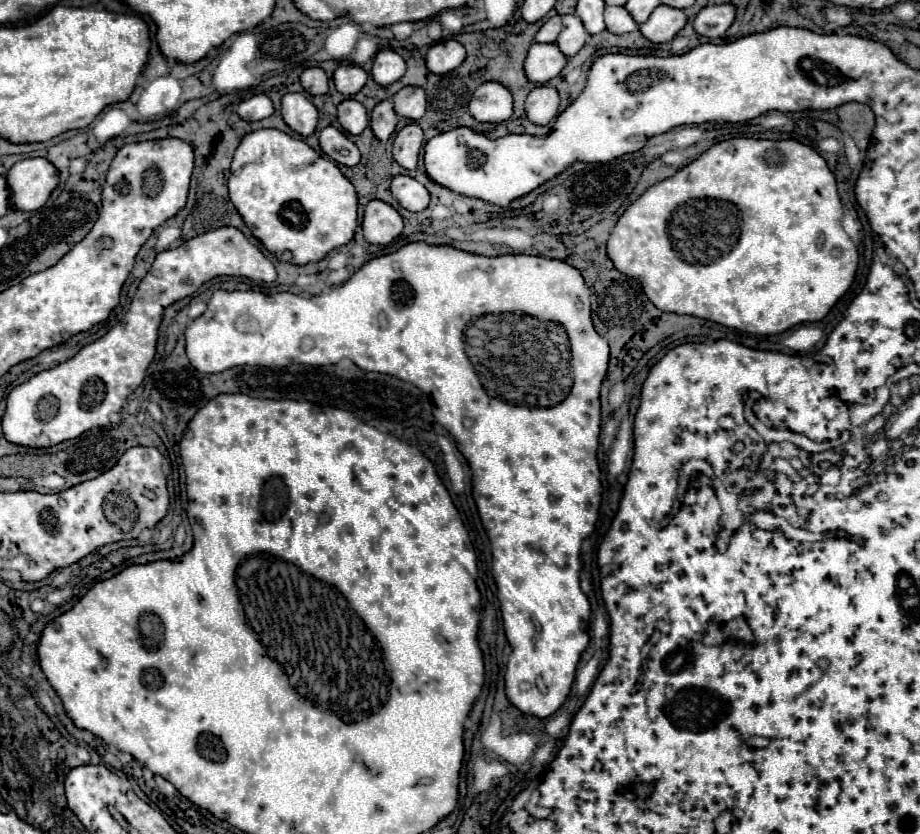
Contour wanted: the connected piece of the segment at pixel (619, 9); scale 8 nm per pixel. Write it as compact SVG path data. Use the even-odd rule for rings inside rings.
M607 6L605 8L605 26L611 34L627 34L635 32L639 24L627 14L623 6Z

